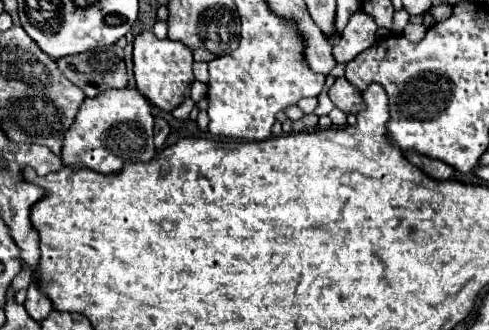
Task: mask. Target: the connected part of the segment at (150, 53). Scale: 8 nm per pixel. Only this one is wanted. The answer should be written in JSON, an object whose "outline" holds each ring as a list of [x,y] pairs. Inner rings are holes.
{"outline":[[[142,31],[134,39],[134,77],[136,89],[158,109],[174,111],[190,93],[190,85],[194,81],[192,73],[192,53],[186,45],[170,41],[170,39],[156,39],[152,31]]]}

